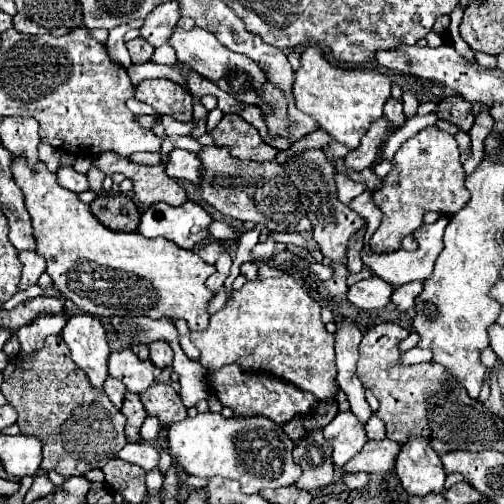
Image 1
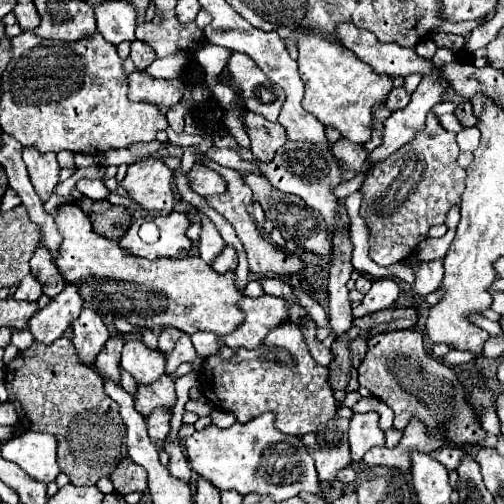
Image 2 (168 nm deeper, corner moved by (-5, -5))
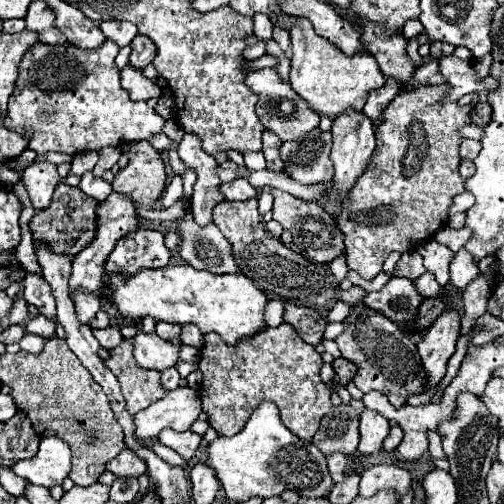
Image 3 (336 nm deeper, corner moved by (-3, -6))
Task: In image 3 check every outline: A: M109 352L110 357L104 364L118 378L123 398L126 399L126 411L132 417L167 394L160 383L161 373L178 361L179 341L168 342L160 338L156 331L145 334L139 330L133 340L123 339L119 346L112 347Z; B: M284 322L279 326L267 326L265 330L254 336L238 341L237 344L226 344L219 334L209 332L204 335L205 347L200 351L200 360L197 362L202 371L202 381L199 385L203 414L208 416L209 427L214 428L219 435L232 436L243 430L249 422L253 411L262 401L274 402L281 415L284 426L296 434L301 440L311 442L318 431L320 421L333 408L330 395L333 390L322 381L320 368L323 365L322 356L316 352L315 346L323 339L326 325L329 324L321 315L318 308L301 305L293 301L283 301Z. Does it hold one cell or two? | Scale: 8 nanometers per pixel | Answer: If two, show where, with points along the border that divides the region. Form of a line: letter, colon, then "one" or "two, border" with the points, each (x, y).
A: two, border (133, 340), (132, 354), (136, 364), (145, 369), (155, 369), (161, 372)
B: two, border (284, 322), (288, 323), (300, 337), (314, 347)

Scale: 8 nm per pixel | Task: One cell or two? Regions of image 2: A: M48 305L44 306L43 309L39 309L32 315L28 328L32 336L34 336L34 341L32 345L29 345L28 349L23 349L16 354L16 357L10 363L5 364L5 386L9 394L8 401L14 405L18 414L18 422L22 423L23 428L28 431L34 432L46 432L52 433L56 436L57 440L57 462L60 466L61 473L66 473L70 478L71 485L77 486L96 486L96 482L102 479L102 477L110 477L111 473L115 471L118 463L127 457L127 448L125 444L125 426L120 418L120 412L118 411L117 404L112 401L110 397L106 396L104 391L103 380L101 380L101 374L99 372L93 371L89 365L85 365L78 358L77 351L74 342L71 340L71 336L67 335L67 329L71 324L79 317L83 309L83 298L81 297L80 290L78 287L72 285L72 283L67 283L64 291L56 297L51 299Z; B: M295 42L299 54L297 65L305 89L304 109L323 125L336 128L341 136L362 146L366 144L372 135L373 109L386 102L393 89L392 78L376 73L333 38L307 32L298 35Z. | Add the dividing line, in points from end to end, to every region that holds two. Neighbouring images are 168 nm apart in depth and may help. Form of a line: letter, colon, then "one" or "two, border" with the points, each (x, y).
A: two, border (66, 335), (56, 338), (50, 344), (34, 340)
B: one

